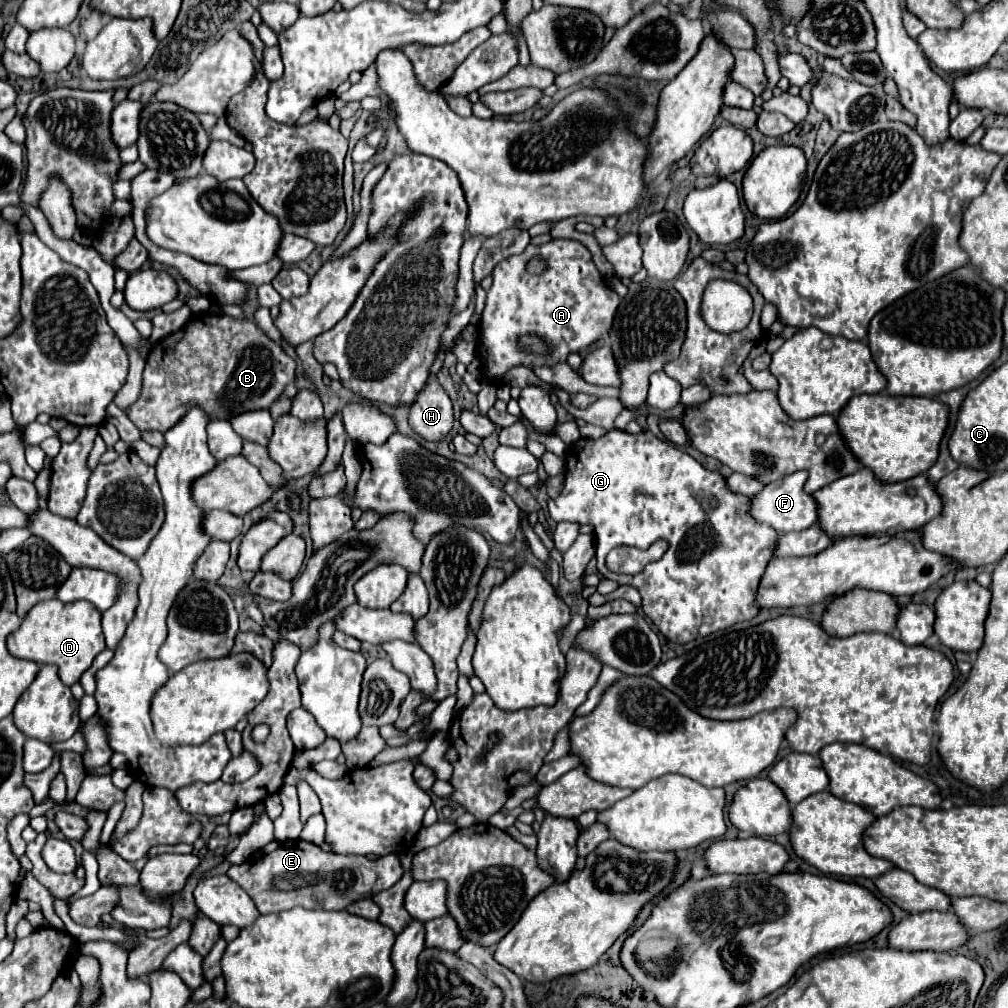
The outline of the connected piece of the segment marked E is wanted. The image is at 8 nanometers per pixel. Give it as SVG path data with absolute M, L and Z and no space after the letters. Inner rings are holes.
M297 839L297 841L271 841L263 849L255 851L245 863L231 865L229 871L227 871L227 877L233 879L239 887L243 887L249 893L249 897L255 901L255 905L257 905L261 915L285 911L285 909L291 909L291 907L297 907L297 905L301 905L305 909L341 911L347 905L351 905L353 901L357 901L357 899L373 897L375 893L393 887L399 881L401 875L403 875L403 869L401 869L401 863L399 863L397 855L385 855L385 857L381 857L377 861L369 861L369 859L359 857L359 855L325 853L319 845L309 843L309 841L301 841L301 839ZM363 869L369 869L369 871L375 873L375 877L377 877L375 885L365 885L363 873L361 873Z

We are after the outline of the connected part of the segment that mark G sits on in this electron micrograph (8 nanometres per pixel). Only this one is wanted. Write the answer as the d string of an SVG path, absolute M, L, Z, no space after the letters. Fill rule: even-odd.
M611 429L599 439L579 439L565 451L565 483L557 499L549 499L549 515L559 521L593 523L597 543L597 569L603 577L621 585L633 585L643 599L645 615L671 643L689 643L707 637L719 629L749 621L759 613L757 589L765 567L775 557L779 533L765 523L757 523L749 509L751 499L737 495L725 483L719 471L707 471L685 451L657 439L651 431L631 435L621 429ZM657 539L669 541L669 551L653 565L637 575L619 575L607 569L605 555L617 545L647 547Z

